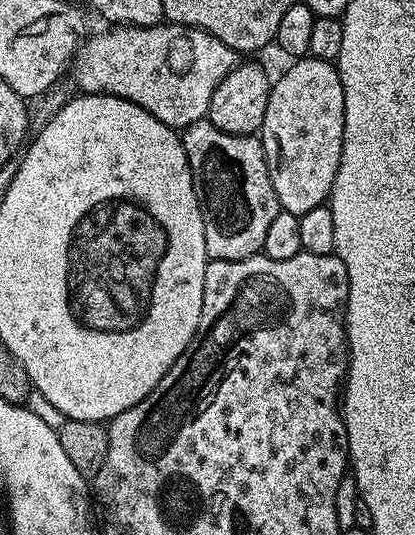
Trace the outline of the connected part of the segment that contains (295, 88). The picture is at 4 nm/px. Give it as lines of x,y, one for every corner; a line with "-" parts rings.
306,55
294,60
290,65
293,66
278,81
276,78
272,82
267,99
267,115
263,115
259,136
261,146
265,148
271,183
275,187
275,195
279,199
282,210
301,217
307,211
311,211
311,207
326,204
329,200
329,192
333,190
343,151
345,104
343,83
334,62

